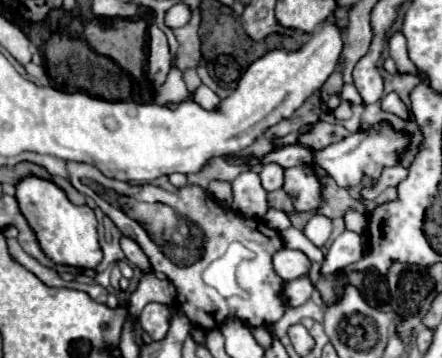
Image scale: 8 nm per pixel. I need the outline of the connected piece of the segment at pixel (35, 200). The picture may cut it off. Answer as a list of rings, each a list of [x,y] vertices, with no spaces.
[[[26,177],[16,185],[16,199],[26,221],[34,229],[42,251],[54,263],[68,263],[82,269],[94,269],[102,261],[96,229],[98,221],[90,207],[72,205],[60,187],[56,187],[52,181],[44,181],[38,177]]]

